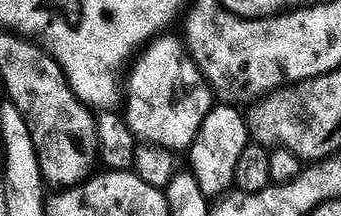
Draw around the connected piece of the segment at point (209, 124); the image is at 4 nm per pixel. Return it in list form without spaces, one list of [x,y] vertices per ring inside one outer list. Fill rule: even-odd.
[[[235,105],[214,106],[189,148],[190,174],[195,176],[197,185],[201,185],[208,200],[218,200],[236,186],[235,174],[239,171],[239,162],[243,159],[247,143],[249,144],[249,132],[244,112]]]

